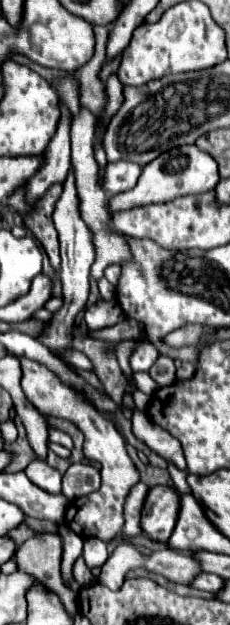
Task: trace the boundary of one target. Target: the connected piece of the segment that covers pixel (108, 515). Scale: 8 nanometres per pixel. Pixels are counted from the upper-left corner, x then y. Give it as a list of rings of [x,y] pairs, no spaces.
[[[20,357],[20,361],[22,361],[22,389],[28,397],[28,401],[42,413],[50,413],[50,415],[74,421],[86,437],[84,457],[100,463],[102,487],[90,495],[84,495],[84,497],[70,501],[66,517],[64,517],[66,525],[82,537],[98,537],[102,541],[112,541],[114,537],[118,537],[122,533],[124,501],[126,501],[130,489],[140,481],[140,471],[132,463],[122,435],[116,431],[114,423],[104,413],[100,413],[94,405],[84,401],[84,397],[76,389],[64,385],[44,365],[30,361],[30,359],[24,359],[24,357]]]

